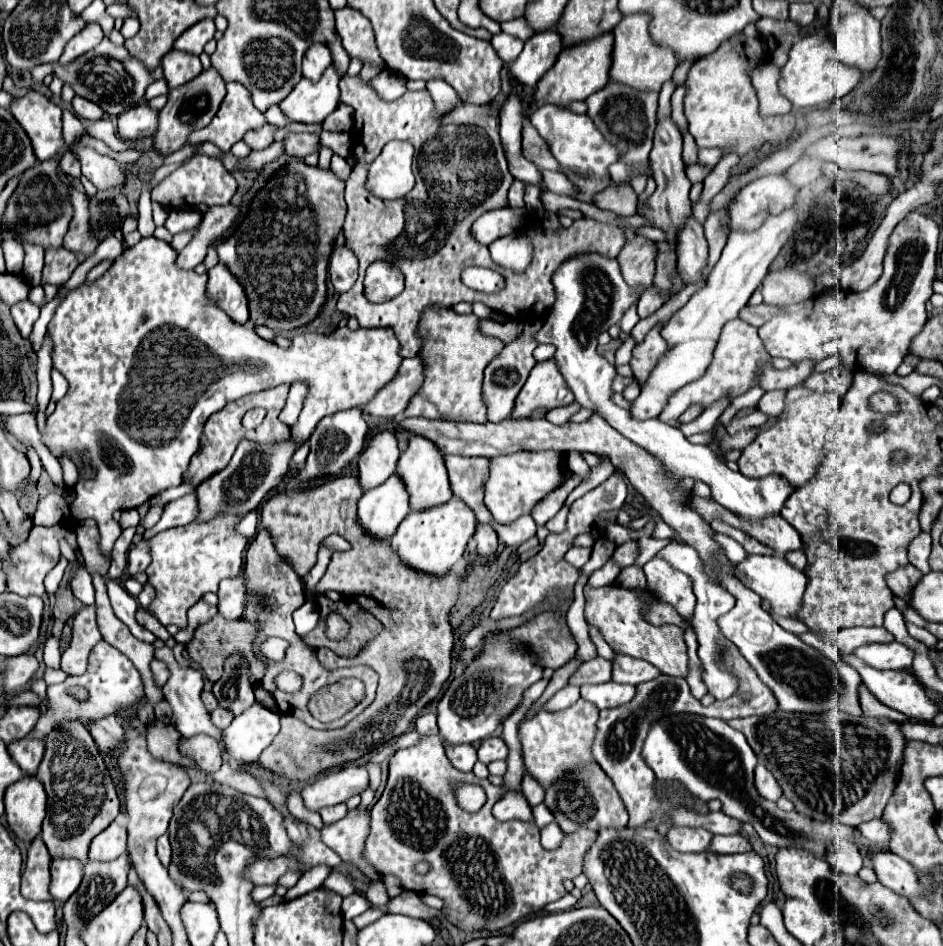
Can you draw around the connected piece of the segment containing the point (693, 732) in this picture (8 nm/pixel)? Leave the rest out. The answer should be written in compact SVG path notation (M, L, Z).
M676 714L662 718L652 726L642 748L642 756L658 780L680 780L704 802L718 798L722 802L722 812L740 822L750 822L764 844L772 844L776 848L808 850L814 856L824 858L834 842L850 840L850 834L854 834L854 828L840 822L816 822L798 814L796 810L784 812L774 802L760 798L754 788L756 754L748 746L744 734L724 720L696 714Z

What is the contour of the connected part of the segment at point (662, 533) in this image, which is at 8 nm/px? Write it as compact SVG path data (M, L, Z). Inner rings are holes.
M661 519L656 523L652 537L656 539L671 539L675 535L676 532Z

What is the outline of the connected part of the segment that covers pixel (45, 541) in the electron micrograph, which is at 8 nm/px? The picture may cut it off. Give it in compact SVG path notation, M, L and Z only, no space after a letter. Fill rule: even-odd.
M64 520L60 524L54 524L50 528L46 526L34 526L30 532L30 538L16 546L10 548L10 558L12 562L4 562L4 572L8 576L8 590L20 596L42 596L42 582L44 576L60 562L60 540L66 538L68 544L72 546L72 550L78 550L78 542L76 542L76 530L74 530L74 522L72 520Z

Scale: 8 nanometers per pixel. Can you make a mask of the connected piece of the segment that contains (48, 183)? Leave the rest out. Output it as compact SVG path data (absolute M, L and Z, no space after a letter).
M40 162L38 168L32 168L20 176L18 188L10 196L6 210L4 210L4 226L18 234L22 242L38 244L44 250L60 248L62 238L68 230L72 218L72 206L70 206L70 190L68 186L58 178L56 164Z

